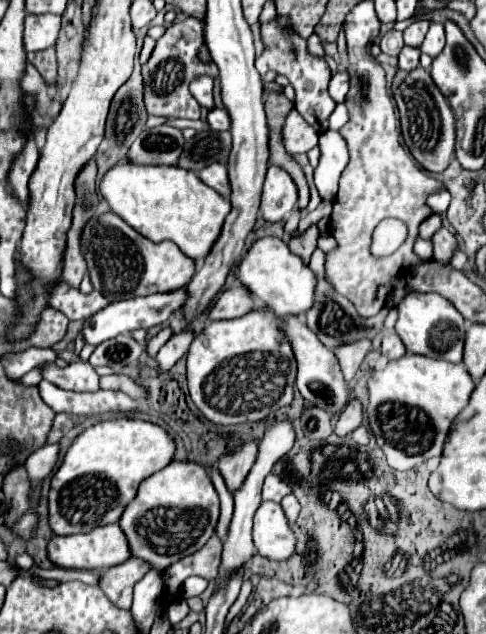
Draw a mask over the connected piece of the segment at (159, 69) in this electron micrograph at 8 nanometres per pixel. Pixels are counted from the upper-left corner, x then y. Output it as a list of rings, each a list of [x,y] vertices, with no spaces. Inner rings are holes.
[[[186,18],[182,22],[174,22],[166,28],[166,34],[156,42],[156,48],[150,60],[142,66],[144,76],[144,98],[148,114],[152,116],[166,116],[166,118],[200,118],[200,104],[190,94],[188,84],[196,76],[212,76],[218,78],[218,70],[214,62],[202,64],[198,62],[198,48],[204,44],[204,22],[196,18]]]

